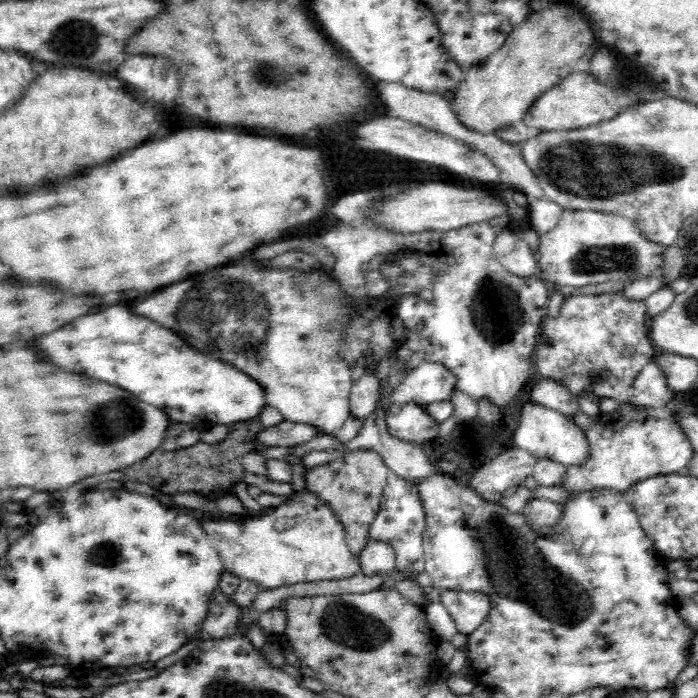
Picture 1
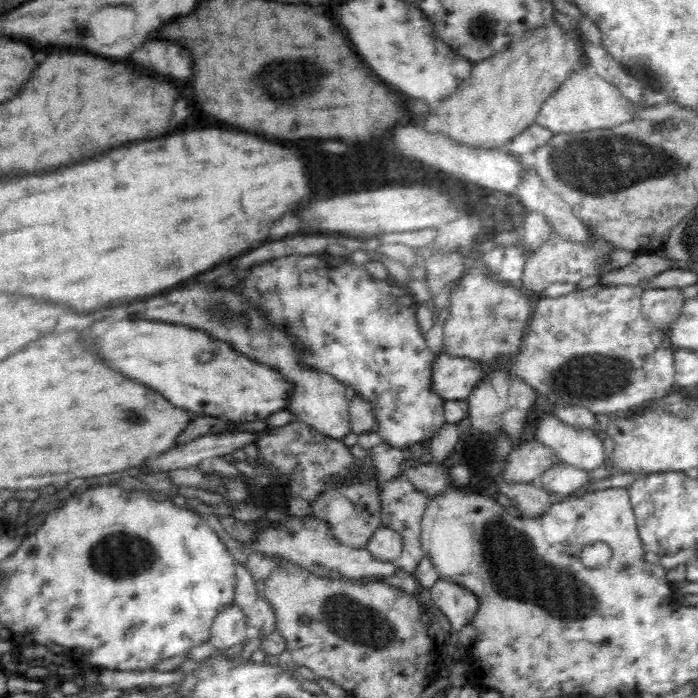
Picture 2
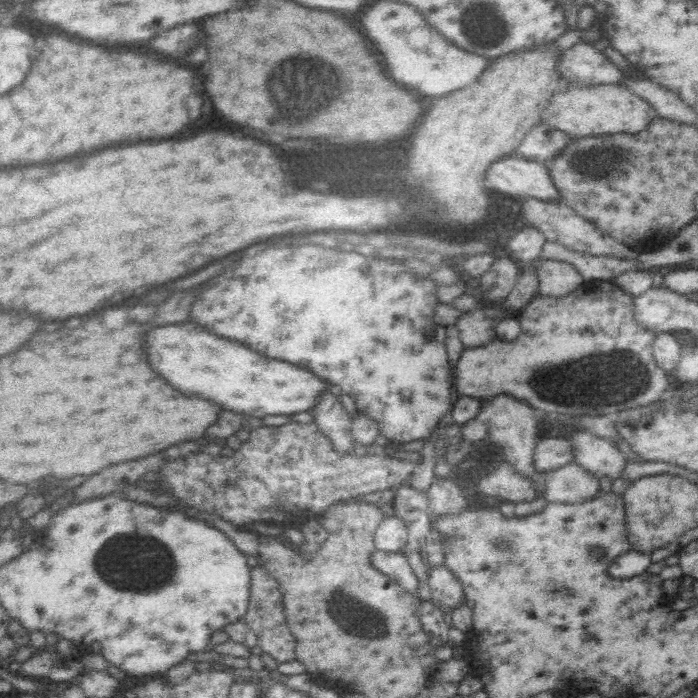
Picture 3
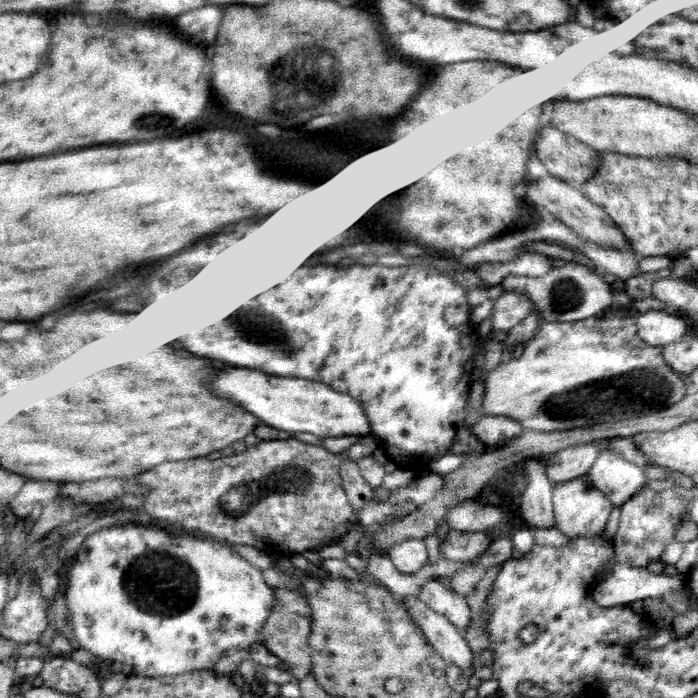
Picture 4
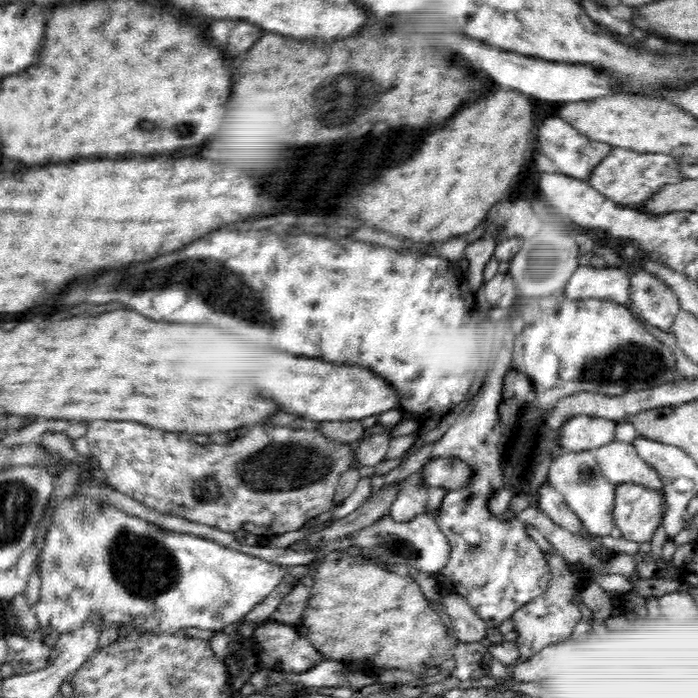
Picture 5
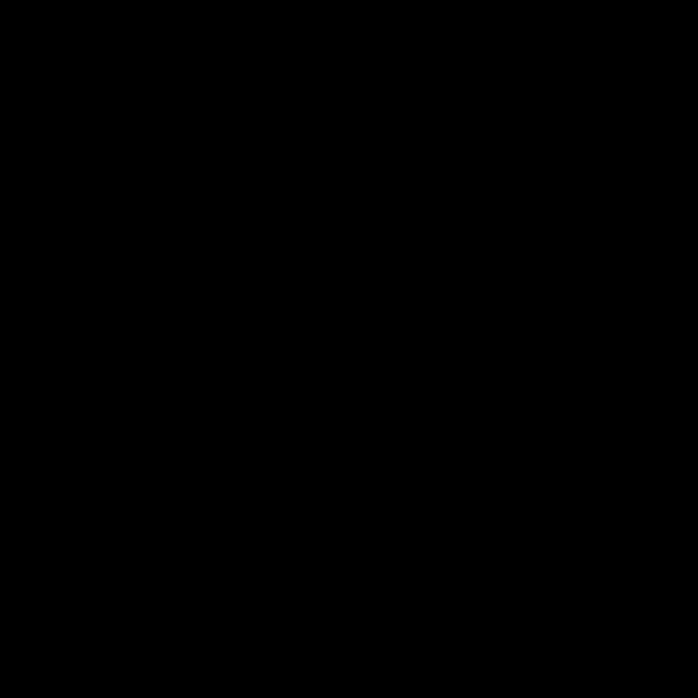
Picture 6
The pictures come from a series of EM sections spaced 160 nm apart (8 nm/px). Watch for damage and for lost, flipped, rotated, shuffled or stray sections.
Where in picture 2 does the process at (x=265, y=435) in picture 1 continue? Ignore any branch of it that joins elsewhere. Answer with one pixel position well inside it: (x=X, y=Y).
(x=223, y=445)

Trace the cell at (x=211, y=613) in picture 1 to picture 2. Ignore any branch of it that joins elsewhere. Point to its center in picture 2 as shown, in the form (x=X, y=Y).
(x=230, y=626)

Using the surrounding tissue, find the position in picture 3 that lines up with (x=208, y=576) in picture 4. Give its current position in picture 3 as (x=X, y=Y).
(x=198, y=559)

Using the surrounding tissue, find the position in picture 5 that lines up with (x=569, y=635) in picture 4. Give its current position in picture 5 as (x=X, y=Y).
(x=567, y=601)

